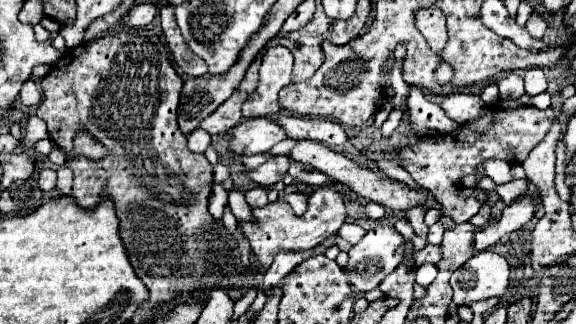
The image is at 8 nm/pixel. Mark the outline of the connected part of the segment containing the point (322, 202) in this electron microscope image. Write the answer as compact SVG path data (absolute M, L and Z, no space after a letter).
M320 187L308 197L308 207L300 217L294 215L292 207L282 199L278 199L274 203L268 203L266 207L254 209L254 217L258 219L258 223L240 223L240 229L244 231L246 239L250 241L258 261L264 267L270 267L276 253L314 249L324 239L338 233L338 229L342 227L342 223L346 219L346 209L344 209L342 195L338 191L334 191L332 187Z

